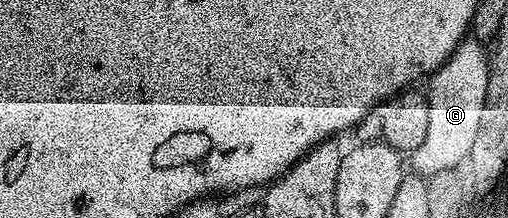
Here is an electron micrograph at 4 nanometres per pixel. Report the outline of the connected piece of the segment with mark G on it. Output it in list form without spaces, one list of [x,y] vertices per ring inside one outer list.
[[[476,39],[463,40],[445,63],[430,75],[429,90],[425,92],[428,102],[426,137],[423,145],[409,156],[414,175],[422,178],[433,176],[449,164],[465,160],[474,148],[490,70],[487,52],[482,48]]]

